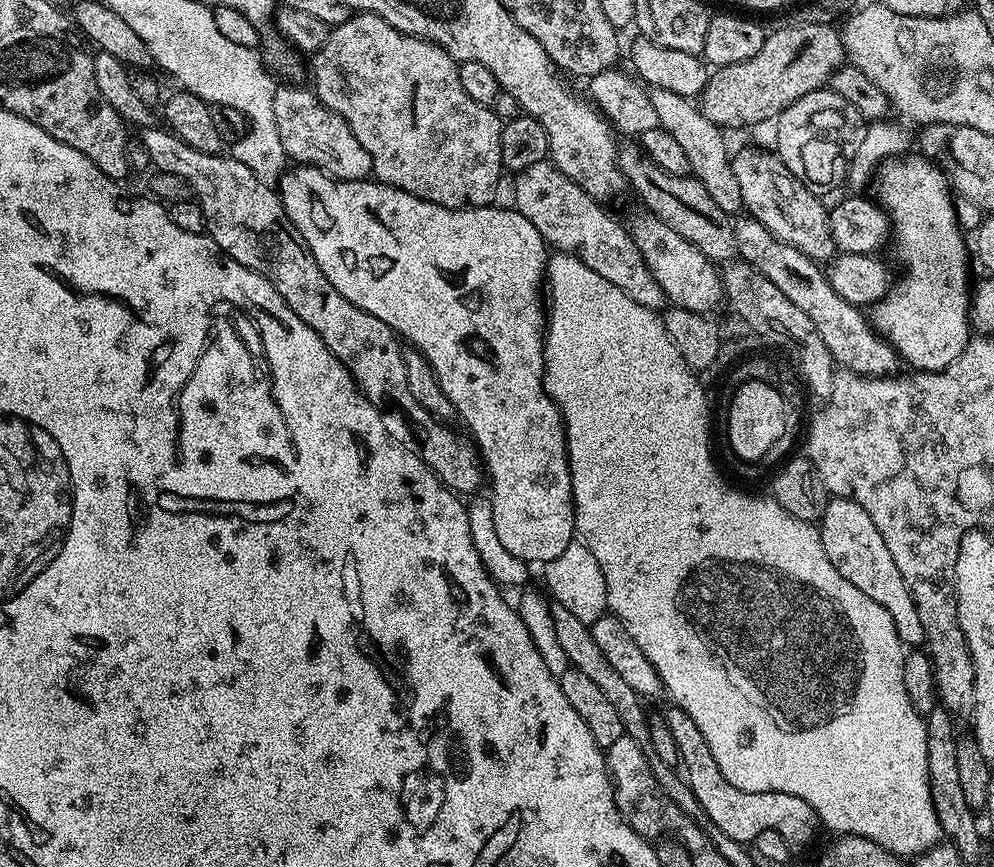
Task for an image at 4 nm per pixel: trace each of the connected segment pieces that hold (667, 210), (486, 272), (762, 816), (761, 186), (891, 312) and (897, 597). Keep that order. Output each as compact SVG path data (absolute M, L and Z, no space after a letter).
M624 142L619 145L616 154L616 167L620 169L620 173L624 175L627 187L633 188L640 195L640 200L645 204L647 211L651 215L656 216L662 222L666 222L666 226L670 226L670 230L678 230L678 234L682 234L682 238L686 238L686 242L690 242L694 246L698 246L698 250L702 250L702 254L706 254L706 258L713 262L728 262L736 256L736 233L734 231L733 221L730 219L729 213L722 210L722 206L718 206L718 202L714 202L714 198L710 198L710 194L706 190L706 186L702 186L702 182L698 182L695 176L689 174L687 176L671 176L666 174L666 170L662 170L646 155L644 149L636 142Z
M292 166L285 171L278 181L280 201L284 213L298 226L298 234L306 238L306 246L310 246L310 254L314 254L314 262L330 278L330 286L342 294L354 306L374 314L374 318L382 318L386 326L390 326L397 337L403 338L411 347L416 348L430 361L434 374L438 378L438 386L450 398L456 408L456 416L464 419L469 428L486 469L487 479L492 480L490 499L493 504L494 528L498 539L515 558L527 561L529 565L543 566L552 559L558 558L576 536L576 507L572 501L572 475L568 470L568 441L564 438L564 419L556 403L544 391L544 334L546 331L546 304L542 299L542 289L546 284L546 265L550 255L549 245L545 244L542 234L515 207L496 208L447 208L434 202L426 202L414 194L393 184L382 184L375 179L367 180L336 180L319 172L317 168Z
M668 706L662 712L662 718L670 726L670 734L674 734L682 776L690 790L694 792L698 803L707 816L707 820L722 830L727 837L742 845L751 845L751 840L759 838L763 832L777 832L784 840L792 844L808 844L818 829L816 811L802 798L794 794L781 792L747 792L738 790L738 786L730 786L726 778L718 770L714 762L714 754L710 754L710 746L706 746L706 738L702 738L702 730L694 726L694 718L682 709Z
M744 148L740 153L735 153L732 156L734 178L738 178L738 190L742 190L742 202L747 215L753 216L758 222L762 222L762 226L766 226L766 230L770 230L772 236L778 237L782 242L786 242L798 250L802 250L802 254L806 254L811 260L817 262L831 261L832 257L837 255L838 249L830 234L830 226L828 225L829 209L826 204L824 208L823 202L815 196L817 193L804 181L796 177L780 161L779 156L771 151L768 152L763 152L760 148Z
M901 154L885 159L884 163L876 169L874 173L874 185L876 184L876 196L881 208L884 209L889 221L891 235L896 235L896 256L900 259L900 264L904 267L904 277L900 281L893 283L888 291L884 293L881 300L871 305L870 311L867 313L866 319L871 324L872 329L888 341L892 345L892 349L900 357L905 365L911 366L913 369L922 372L940 372L946 366L950 366L950 362L954 362L954 358L958 358L958 354L962 354L964 347L968 345L970 339L970 284L968 288L968 256L970 260L970 248L964 245L966 239L965 233L959 224L956 223L956 205L954 203L953 193L950 191L948 177L936 167L932 161L928 160L923 154Z
M837 496L829 499L826 510L818 521L818 527L820 541L830 562L834 562L834 570L838 570L838 574L842 574L846 582L858 586L862 594L874 598L878 606L886 606L886 610L890 610L890 618L894 618L901 644L912 648L923 645L926 637L918 618L918 610L914 606L914 598L898 566L894 566L894 558L890 558L886 542L882 542L878 526L870 522L870 514L866 514L866 510L858 506L858 502Z

